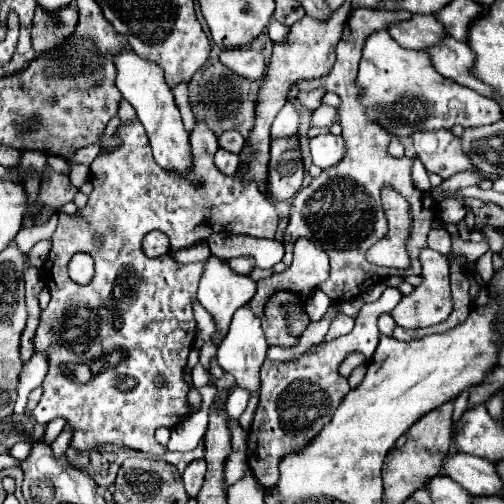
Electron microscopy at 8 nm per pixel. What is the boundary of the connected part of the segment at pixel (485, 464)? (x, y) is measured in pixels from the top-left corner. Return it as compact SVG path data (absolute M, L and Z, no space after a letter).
M445 452L443 472L473 496L493 496L501 492L501 480L495 472L495 464L485 458L465 452Z

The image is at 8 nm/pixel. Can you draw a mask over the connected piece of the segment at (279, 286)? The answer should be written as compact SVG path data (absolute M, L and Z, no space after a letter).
M299 238L295 240L293 248L293 264L281 272L273 274L269 278L257 280L257 292L253 300L249 300L249 308L253 308L253 314L261 320L261 328L265 332L265 338L271 346L281 346L281 348L293 348L299 344L299 338L293 340L289 336L289 324L285 324L285 304L301 304L305 306L305 300L313 294L313 290L329 278L329 260L321 248L315 248L313 242Z

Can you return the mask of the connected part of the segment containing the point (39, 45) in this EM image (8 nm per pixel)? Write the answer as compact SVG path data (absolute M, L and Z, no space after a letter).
M69 4L69 8L61 8L57 16L49 16L49 12L41 12L41 8L37 8L31 30L33 48L37 56L65 44L67 36L73 36L77 28L77 20L79 20L79 12L73 4Z

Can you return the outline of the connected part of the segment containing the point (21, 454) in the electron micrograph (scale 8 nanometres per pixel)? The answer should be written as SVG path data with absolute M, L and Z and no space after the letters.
M33 440L17 442L17 444L9 450L9 454L15 456L15 458L19 458L19 460L25 460L25 456L29 456L29 448L33 448Z

